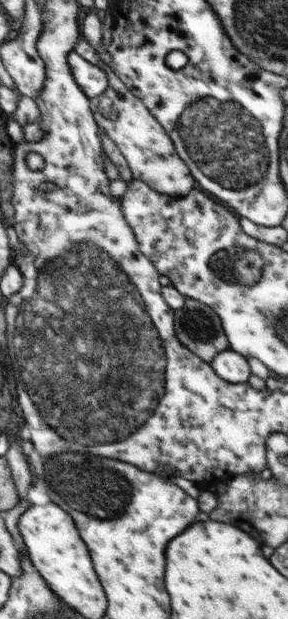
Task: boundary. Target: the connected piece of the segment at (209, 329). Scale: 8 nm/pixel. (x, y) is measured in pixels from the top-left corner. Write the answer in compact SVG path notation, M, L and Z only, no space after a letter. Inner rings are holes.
M185 297L184 305L174 311L174 329L181 344L209 364L218 352L230 348L217 313L190 297Z

